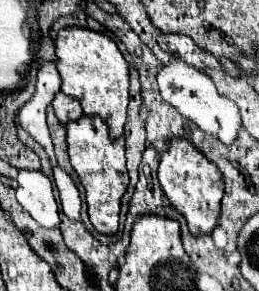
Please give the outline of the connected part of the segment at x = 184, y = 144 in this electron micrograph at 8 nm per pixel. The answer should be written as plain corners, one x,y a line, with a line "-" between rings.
173,138
163,152
159,160
159,170
157,170
161,188
165,196
169,198
171,206
185,216
189,230
195,236
209,234
217,222
219,222
219,212
221,212
221,198
223,198
223,174
219,168
209,162
201,150
197,150
189,140
185,138

